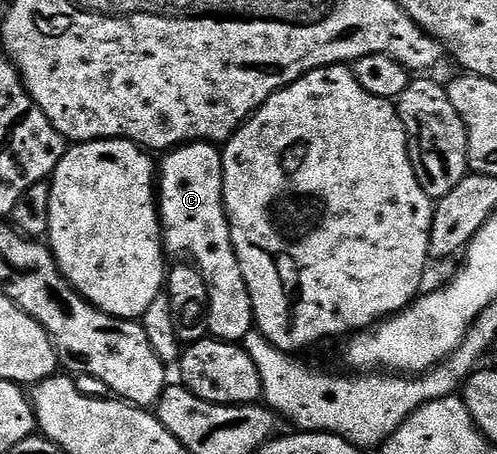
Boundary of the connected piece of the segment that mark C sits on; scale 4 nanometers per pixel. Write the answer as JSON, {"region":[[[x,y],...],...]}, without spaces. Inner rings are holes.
{"region":[[[185,143],[167,152],[158,163],[158,206],[165,248],[171,254],[173,251],[180,255],[185,251],[192,255],[188,257],[208,286],[207,334],[224,343],[243,344],[246,333],[254,329],[252,302],[232,244],[228,213],[224,209],[224,157],[221,148],[214,143]]]}

